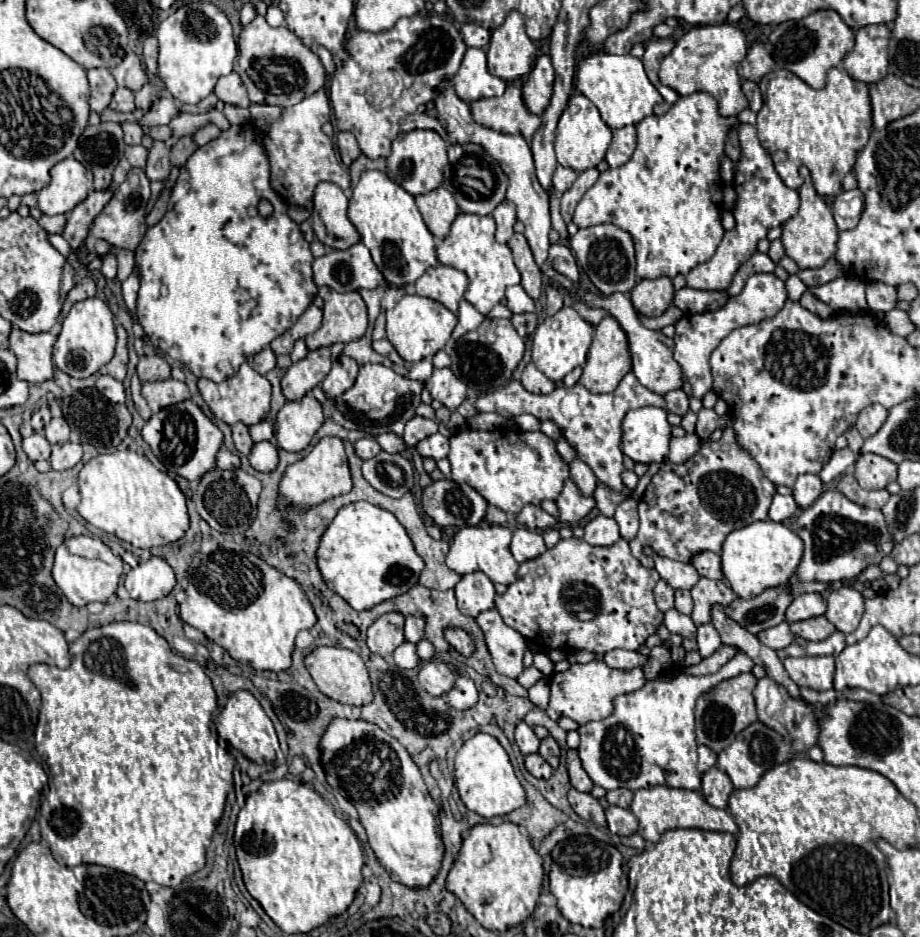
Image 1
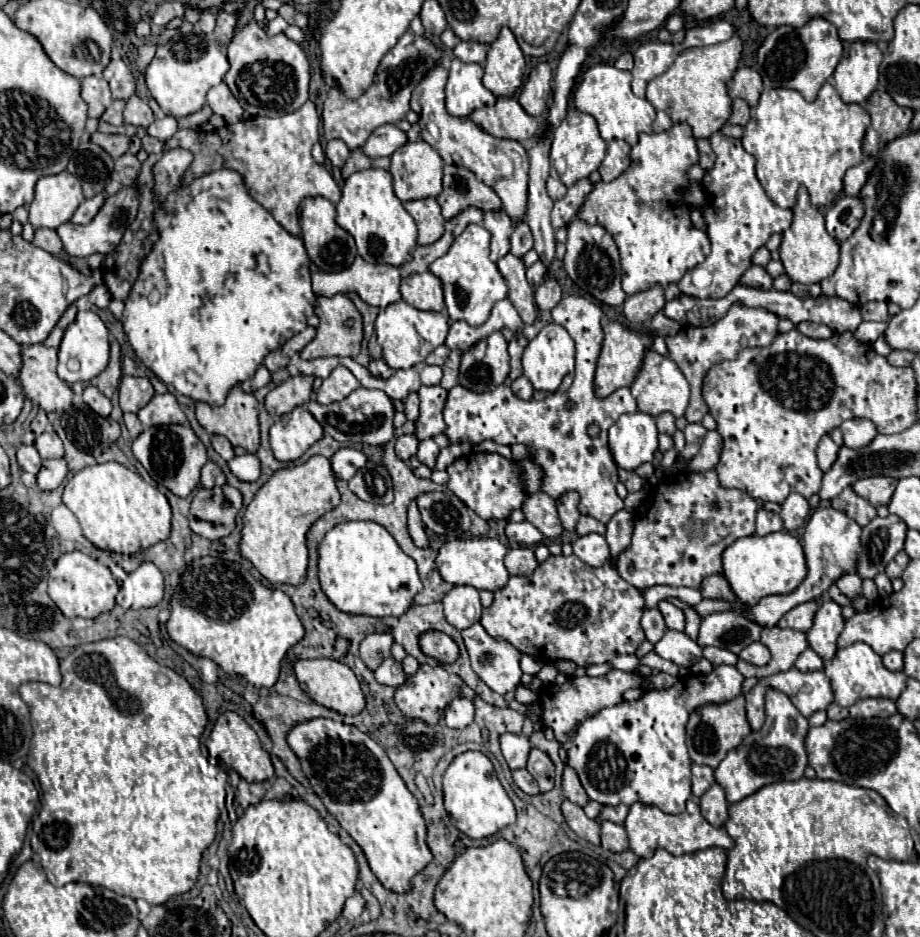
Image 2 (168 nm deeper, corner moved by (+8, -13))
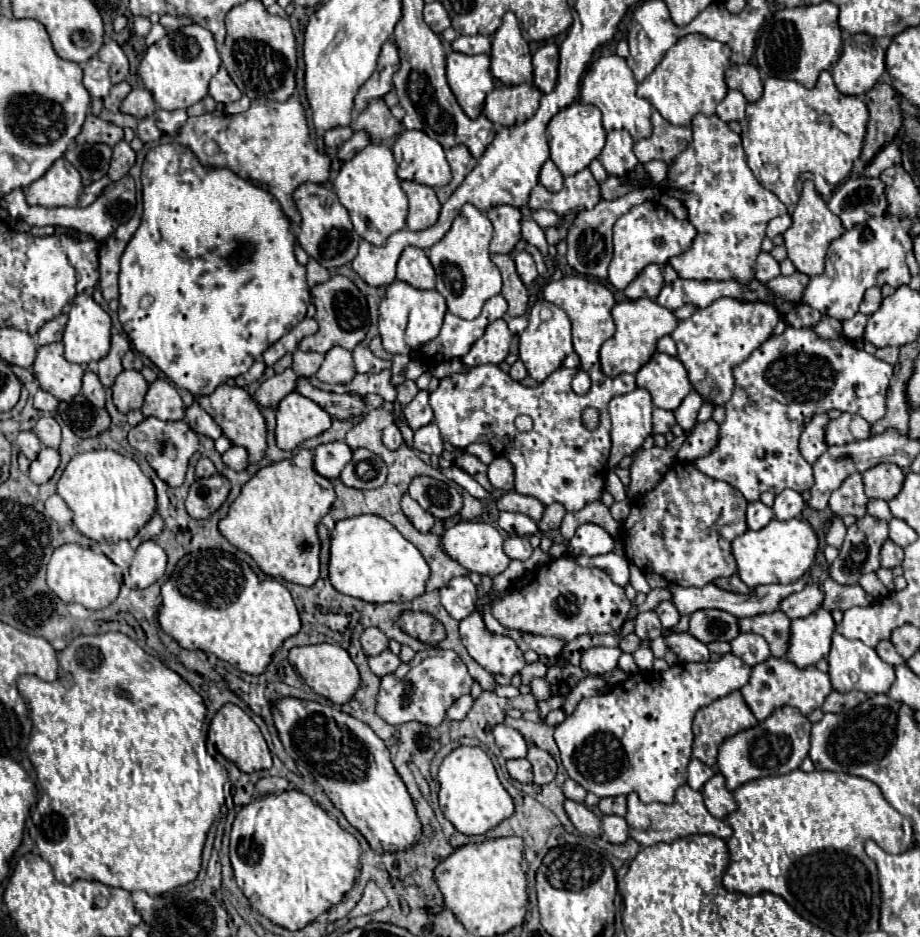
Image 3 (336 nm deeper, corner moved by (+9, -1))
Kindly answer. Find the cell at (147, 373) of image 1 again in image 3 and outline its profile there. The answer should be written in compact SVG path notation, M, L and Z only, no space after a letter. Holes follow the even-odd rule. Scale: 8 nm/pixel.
M123 370L113 384L113 404L121 414L137 410L143 406L147 394L147 382L137 370Z

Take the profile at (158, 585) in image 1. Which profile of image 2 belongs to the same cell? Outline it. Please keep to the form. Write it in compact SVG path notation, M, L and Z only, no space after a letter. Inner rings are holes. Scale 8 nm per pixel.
M144 562L134 572L130 572L128 578L122 582L116 602L122 608L140 610L160 604L162 598L164 598L162 572L154 564Z

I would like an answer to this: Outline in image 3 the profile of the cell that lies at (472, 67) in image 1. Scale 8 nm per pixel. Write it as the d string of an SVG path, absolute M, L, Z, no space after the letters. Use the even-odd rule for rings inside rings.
M451 52L447 56L447 82L463 108L463 112L475 120L483 112L485 96L493 90L493 76L489 70L489 56L467 56Z

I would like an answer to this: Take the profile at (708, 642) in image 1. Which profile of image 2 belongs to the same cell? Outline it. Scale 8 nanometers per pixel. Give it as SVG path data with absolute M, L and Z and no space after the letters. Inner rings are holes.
M706 646L704 648L704 658L708 658L714 666L720 666L720 664L736 664L738 656L730 650L724 650L724 648L716 648L716 646Z

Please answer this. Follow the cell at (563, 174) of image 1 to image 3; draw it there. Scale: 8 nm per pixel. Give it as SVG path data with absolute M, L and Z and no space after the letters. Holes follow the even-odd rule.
M547 160L539 172L539 184L543 184L549 192L559 192L563 188L563 174L557 170L557 166Z

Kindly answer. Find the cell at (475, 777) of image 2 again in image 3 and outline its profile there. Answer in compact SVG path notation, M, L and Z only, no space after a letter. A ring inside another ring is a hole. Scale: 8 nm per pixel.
M459 746L439 766L439 806L445 818L467 836L481 836L513 814L513 800L497 778L495 766L481 748Z

